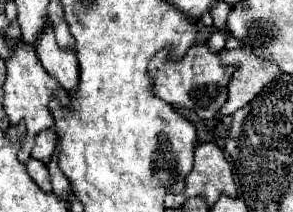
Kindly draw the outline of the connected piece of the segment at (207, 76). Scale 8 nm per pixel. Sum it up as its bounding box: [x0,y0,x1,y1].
[150,45,232,119]

